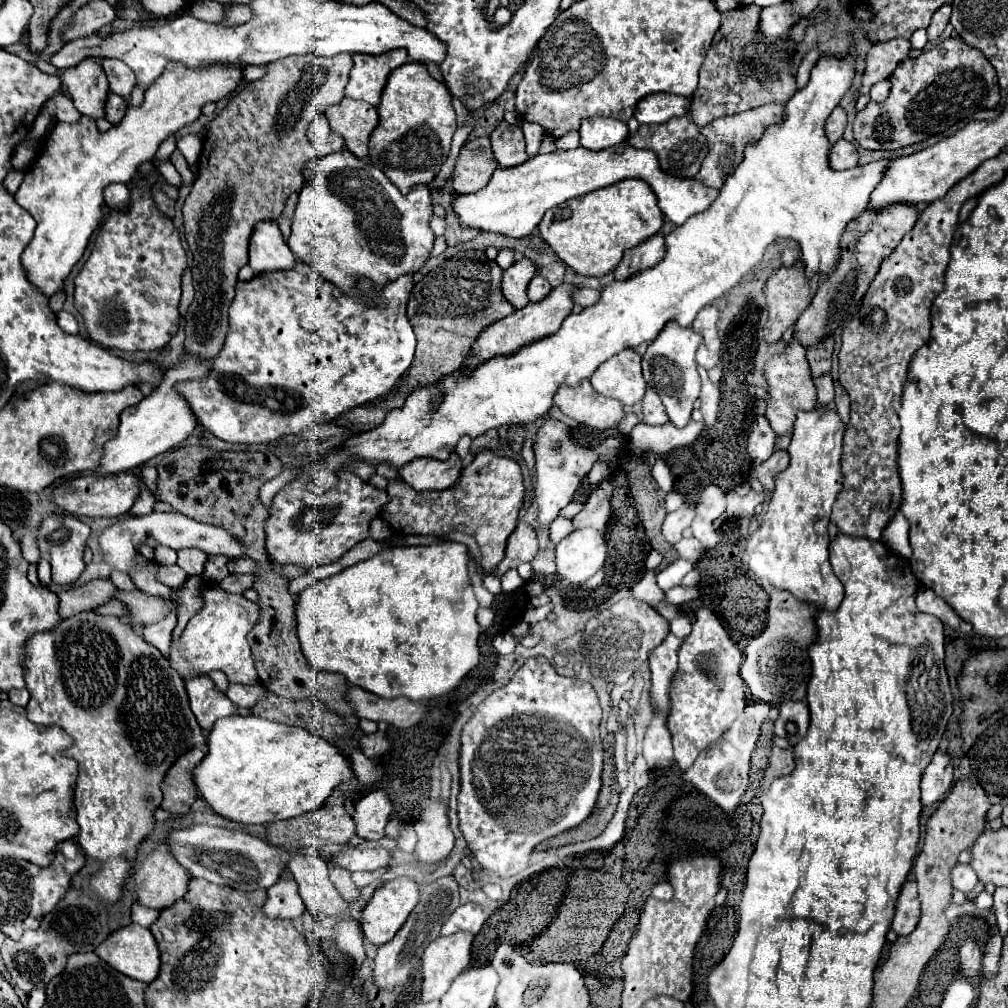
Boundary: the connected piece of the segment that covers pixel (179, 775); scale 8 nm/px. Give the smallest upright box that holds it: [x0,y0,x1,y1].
[162,749,204,815]

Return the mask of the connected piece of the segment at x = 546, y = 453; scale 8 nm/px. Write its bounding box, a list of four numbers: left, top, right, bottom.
[534,417,624,527]

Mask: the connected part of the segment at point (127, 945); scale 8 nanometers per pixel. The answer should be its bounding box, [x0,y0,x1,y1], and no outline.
[96,923,160,983]

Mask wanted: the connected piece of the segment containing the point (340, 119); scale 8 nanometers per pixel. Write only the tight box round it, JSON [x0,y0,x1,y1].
[326,99,378,157]

